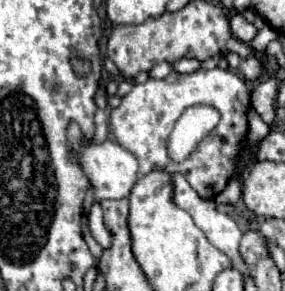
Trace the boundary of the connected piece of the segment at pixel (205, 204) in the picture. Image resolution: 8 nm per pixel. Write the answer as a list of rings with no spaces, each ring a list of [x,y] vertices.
[[[176,173],[174,175],[174,203],[192,215],[194,223],[204,231],[208,241],[220,251],[224,251],[232,259],[232,265],[242,275],[248,275],[248,265],[244,263],[238,251],[242,231],[238,231],[238,223],[230,215],[218,211],[218,205],[214,199],[202,199],[190,187],[190,183],[180,173]]]

